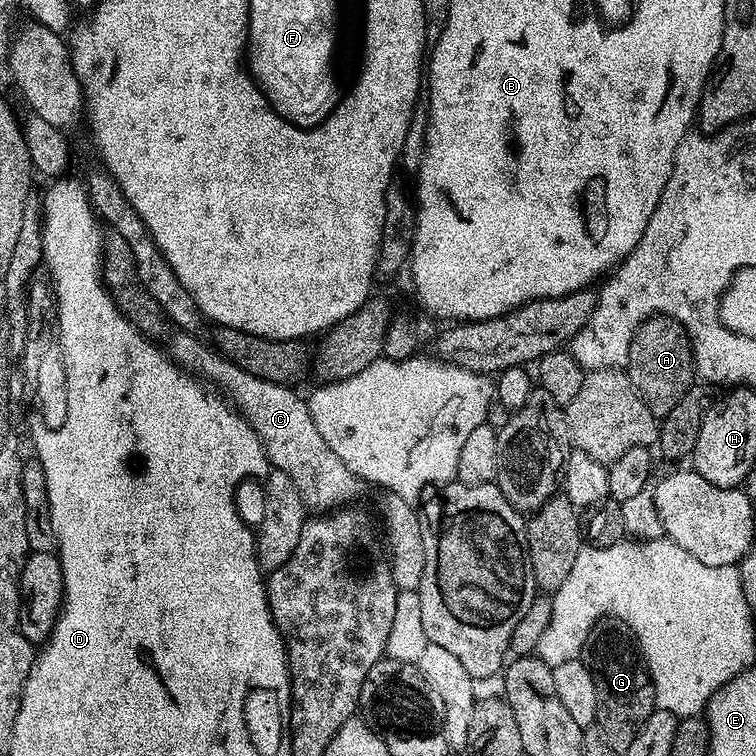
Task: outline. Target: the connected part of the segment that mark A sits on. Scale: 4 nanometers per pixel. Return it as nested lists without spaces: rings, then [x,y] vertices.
[[[650,318],[638,326],[634,338],[630,342],[630,354],[626,365],[628,377],[632,379],[632,384],[640,397],[648,403],[648,408],[657,418],[663,418],[682,402],[682,398],[694,387],[697,379],[696,363],[692,357],[692,340],[688,336],[688,331],[678,322],[672,320],[655,320]]]

